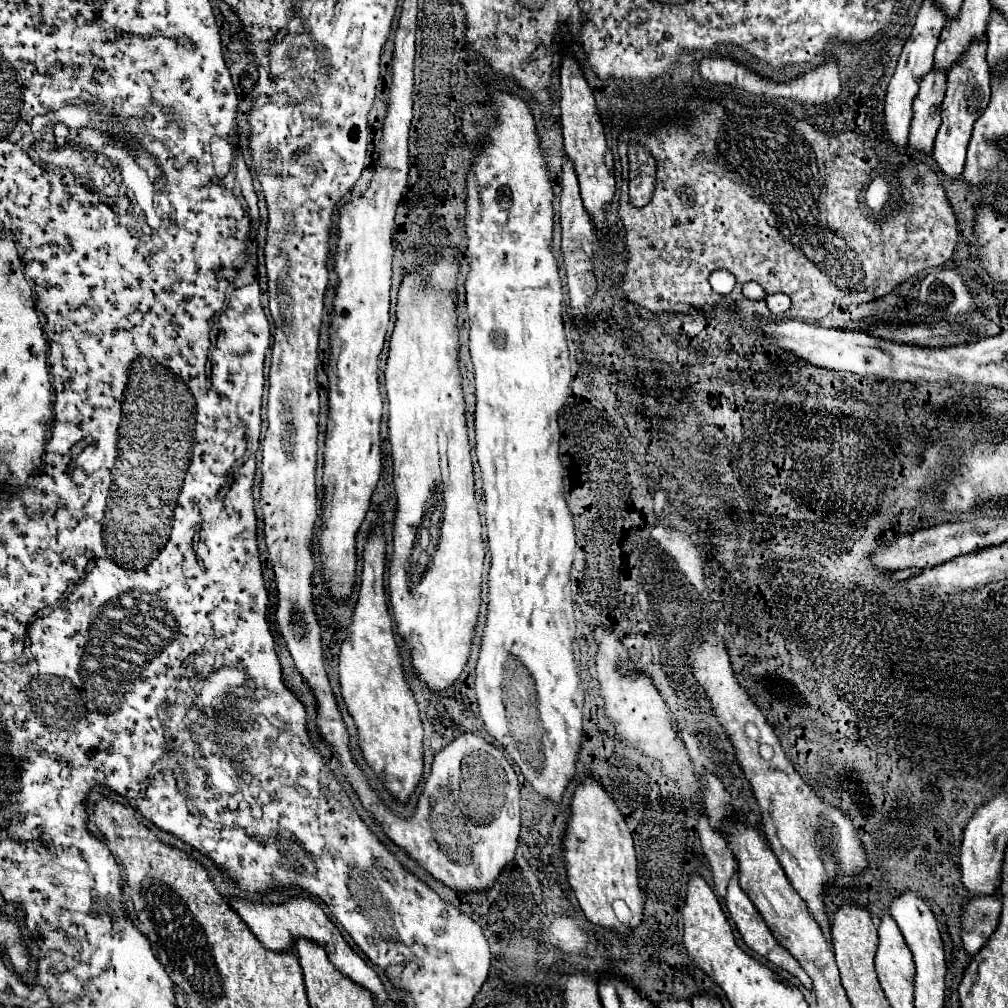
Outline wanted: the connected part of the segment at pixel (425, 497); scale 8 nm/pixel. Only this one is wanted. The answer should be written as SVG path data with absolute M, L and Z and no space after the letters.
M444 248L442 250L442 258L436 260L436 264L428 264L424 270L420 270L418 274L406 274L404 280L402 280L402 286L400 286L400 292L398 292L398 310L396 310L396 326L394 326L394 334L392 334L392 340L390 340L390 356L388 356L388 364L386 364L386 392L388 392L388 430L390 430L390 448L392 448L392 462L394 462L394 492L396 492L396 514L394 514L394 530L392 530L392 544L394 544L394 550L392 550L392 560L390 560L390 604L392 604L392 612L394 612L394 620L396 620L396 626L398 626L398 634L404 638L408 650L410 650L410 660L412 660L412 670L414 674L418 676L418 680L422 680L426 684L426 688L430 692L438 692L442 694L444 690L452 688L458 680L460 680L460 674L468 662L468 656L470 656L470 646L472 646L472 636L476 632L476 624L478 624L478 612L480 612L480 604L482 604L482 598L480 598L480 592L482 592L482 572L484 572L484 556L486 556L486 550L484 550L484 542L482 542L482 524L480 524L480 514L478 514L478 504L476 504L476 498L474 498L474 474L472 474L472 456L470 456L470 444L468 444L468 428L466 428L466 410L464 410L464 394L462 394L462 386L460 386L460 370L458 370L458 328L456 328L456 300L458 300L458 294L456 294L456 280L458 280L458 270L460 270L460 264L456 262L456 256L454 256L454 250L452 248Z

